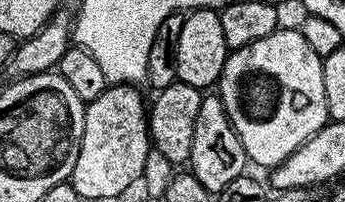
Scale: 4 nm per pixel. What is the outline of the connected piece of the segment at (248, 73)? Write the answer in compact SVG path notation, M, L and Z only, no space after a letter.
M299 29L284 30L229 50L218 84L220 100L242 141L242 149L253 164L263 169L286 161L298 145L329 122L326 88L322 86L324 60L306 45Z

